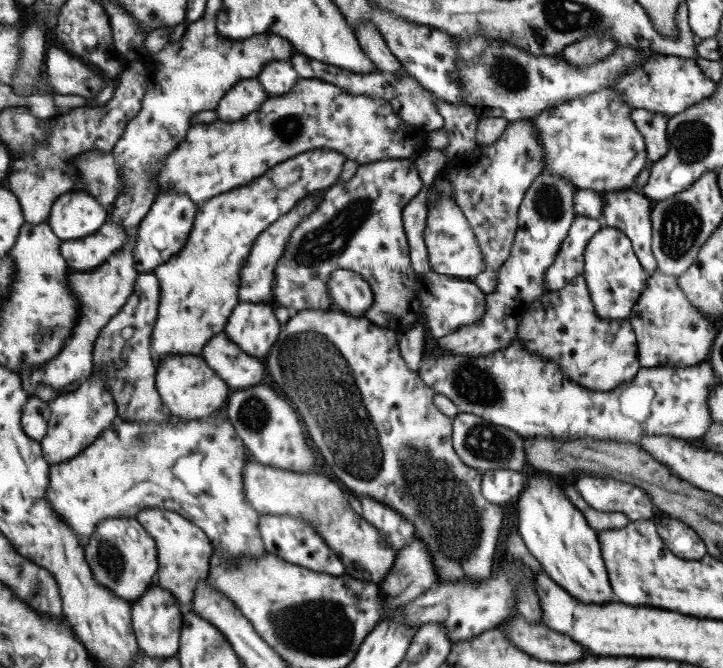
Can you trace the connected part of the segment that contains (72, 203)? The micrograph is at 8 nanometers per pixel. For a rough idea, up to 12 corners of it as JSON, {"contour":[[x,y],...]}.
{"contour":[[70,190],[46,223],[62,241],[93,234],[107,212]]}

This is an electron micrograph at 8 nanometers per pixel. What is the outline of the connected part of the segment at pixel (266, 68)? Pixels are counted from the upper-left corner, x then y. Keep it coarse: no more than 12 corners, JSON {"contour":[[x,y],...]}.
{"contour":[[270,60],[255,78],[268,96],[291,90],[298,74],[289,60]]}

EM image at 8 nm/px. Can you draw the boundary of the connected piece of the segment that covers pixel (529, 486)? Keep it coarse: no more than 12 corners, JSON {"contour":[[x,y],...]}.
{"contour":[[529,474],[517,534],[585,604],[611,602],[596,532],[561,485]]}

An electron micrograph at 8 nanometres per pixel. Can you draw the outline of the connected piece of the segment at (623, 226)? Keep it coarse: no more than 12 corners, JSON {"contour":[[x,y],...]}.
{"contour":[[630,189],[600,193],[602,225],[630,240],[655,270],[652,201]]}

